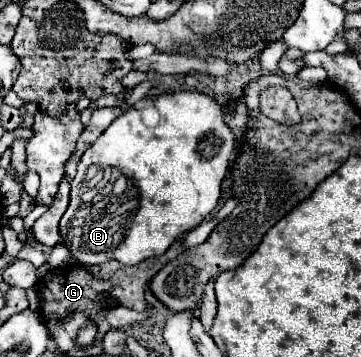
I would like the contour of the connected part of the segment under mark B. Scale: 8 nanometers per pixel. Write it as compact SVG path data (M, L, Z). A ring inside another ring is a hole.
M178 91L156 97L160 123L146 127L138 109L124 111L98 139L86 149L72 181L70 205L60 219L60 235L78 263L96 265L116 259L124 265L162 255L182 233L198 227L220 199L220 183L234 155L234 135L222 119L220 105L202 93Z

